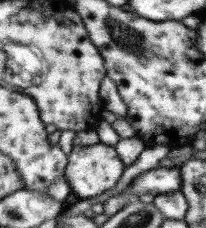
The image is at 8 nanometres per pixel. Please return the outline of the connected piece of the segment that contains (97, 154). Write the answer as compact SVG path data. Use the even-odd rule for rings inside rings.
M107 144L73 146L65 168L66 182L79 199L100 196L121 180L125 165L117 151Z

